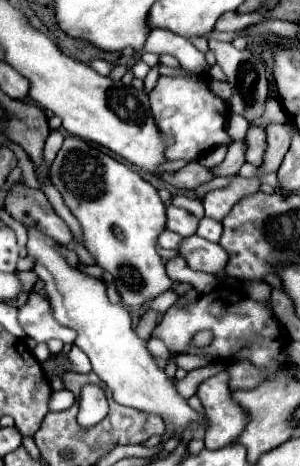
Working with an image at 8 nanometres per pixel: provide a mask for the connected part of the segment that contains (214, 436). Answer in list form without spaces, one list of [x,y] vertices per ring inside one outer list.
[[[220,372],[204,380],[198,386],[196,396],[202,402],[206,410],[206,420],[208,420],[208,428],[204,432],[206,448],[218,450],[232,444],[244,430],[248,418],[244,410],[230,398],[228,374]]]

